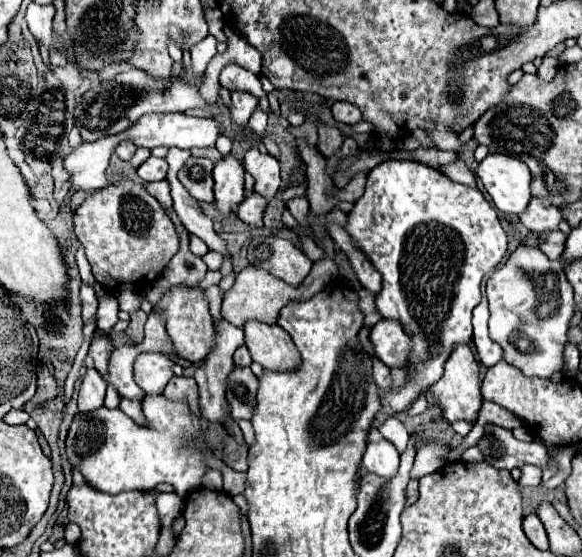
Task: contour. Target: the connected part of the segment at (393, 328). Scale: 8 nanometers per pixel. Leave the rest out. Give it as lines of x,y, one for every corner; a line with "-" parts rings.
380,320
372,332
370,338
374,342
374,350
378,358
388,368
406,368
408,356
410,356
410,336
404,332
404,328
398,324
398,320

